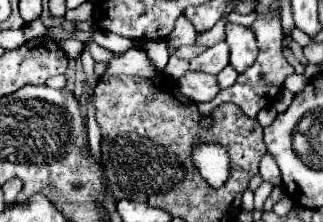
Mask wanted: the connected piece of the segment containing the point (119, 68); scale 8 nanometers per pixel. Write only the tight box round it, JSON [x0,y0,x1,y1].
[89,43,157,77]

